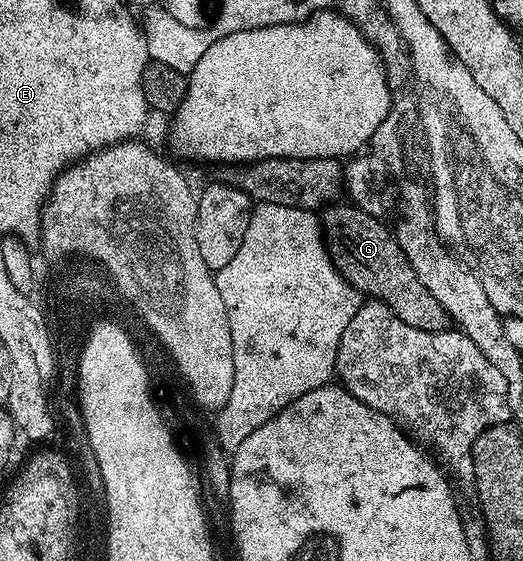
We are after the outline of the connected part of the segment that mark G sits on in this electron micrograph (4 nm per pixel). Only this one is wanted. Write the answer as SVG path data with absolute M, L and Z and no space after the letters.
M333 203L323 210L322 221L330 238L330 252L337 269L361 294L384 304L394 311L402 323L415 329L443 333L449 328L450 318L438 299L422 285L422 279L414 275L414 267L406 259L402 247L396 242L396 234L384 226L379 216L364 212L355 204Z

